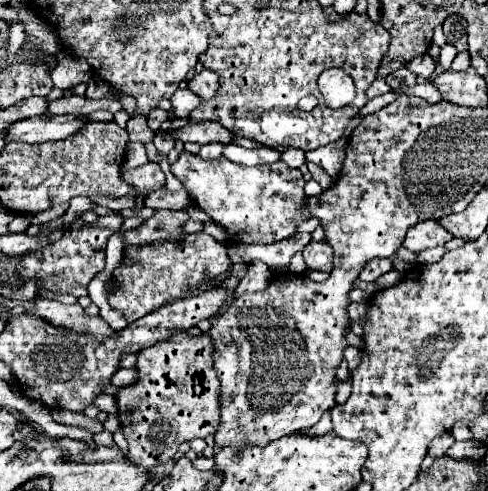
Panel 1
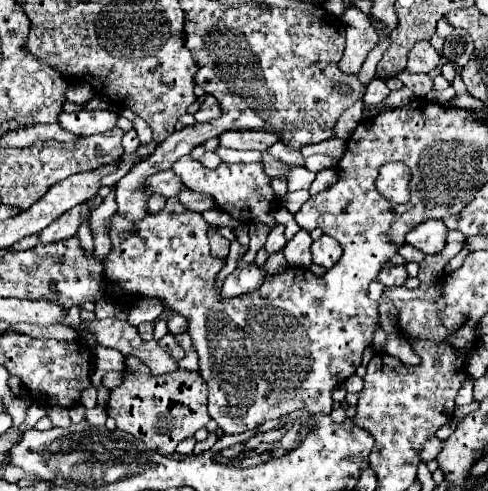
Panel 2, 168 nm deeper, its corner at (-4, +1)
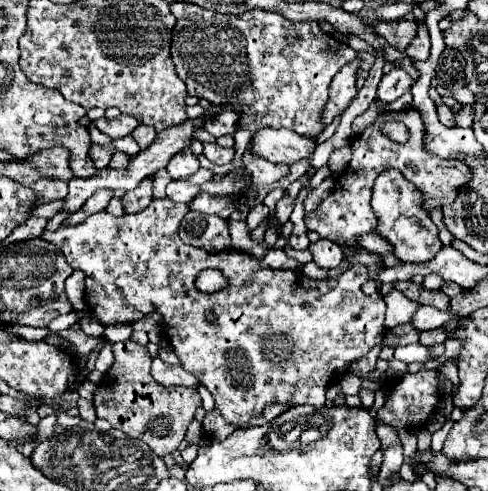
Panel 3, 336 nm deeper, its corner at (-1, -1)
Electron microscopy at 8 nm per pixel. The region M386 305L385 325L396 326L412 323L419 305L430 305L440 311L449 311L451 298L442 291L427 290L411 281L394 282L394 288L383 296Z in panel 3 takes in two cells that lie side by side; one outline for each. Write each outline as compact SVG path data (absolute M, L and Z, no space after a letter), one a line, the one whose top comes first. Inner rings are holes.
M411 281L394 282L394 288L419 305L434 306L440 311L449 311L451 308L451 298L440 290L427 290L421 284Z
M396 288L383 296L383 301L386 305L385 325L390 327L412 323L413 316L419 308L419 304L409 300Z

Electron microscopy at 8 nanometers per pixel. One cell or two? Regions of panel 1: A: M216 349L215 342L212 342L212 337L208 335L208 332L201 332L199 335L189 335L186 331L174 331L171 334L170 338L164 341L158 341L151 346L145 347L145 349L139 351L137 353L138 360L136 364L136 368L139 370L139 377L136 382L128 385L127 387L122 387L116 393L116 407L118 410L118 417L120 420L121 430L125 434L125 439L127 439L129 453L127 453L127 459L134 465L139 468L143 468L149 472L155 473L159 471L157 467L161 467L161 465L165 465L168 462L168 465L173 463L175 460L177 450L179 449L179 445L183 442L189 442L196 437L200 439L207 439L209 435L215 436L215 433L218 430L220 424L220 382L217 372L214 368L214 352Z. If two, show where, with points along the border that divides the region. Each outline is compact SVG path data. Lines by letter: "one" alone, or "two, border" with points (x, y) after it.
A: one

